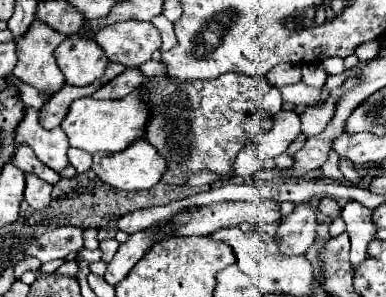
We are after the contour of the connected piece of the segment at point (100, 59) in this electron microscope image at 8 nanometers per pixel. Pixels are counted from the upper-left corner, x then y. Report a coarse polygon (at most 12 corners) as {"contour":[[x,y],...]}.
{"contour":[[67,36],[55,60],[71,86],[93,84],[109,62],[93,40]]}

